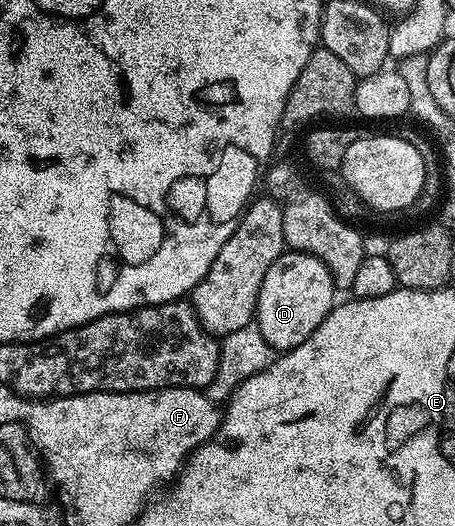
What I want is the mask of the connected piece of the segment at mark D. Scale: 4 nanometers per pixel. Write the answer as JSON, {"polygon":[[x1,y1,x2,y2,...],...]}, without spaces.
{"polygon":[[284,251,280,257,265,271,265,283,261,283,261,291,257,299,255,308,254,324,259,326,261,335,265,335,265,343,271,345,275,351,290,351,297,348,321,323,331,314,331,310,337,304,337,290,325,263,308,253,296,253,294,251]]}

